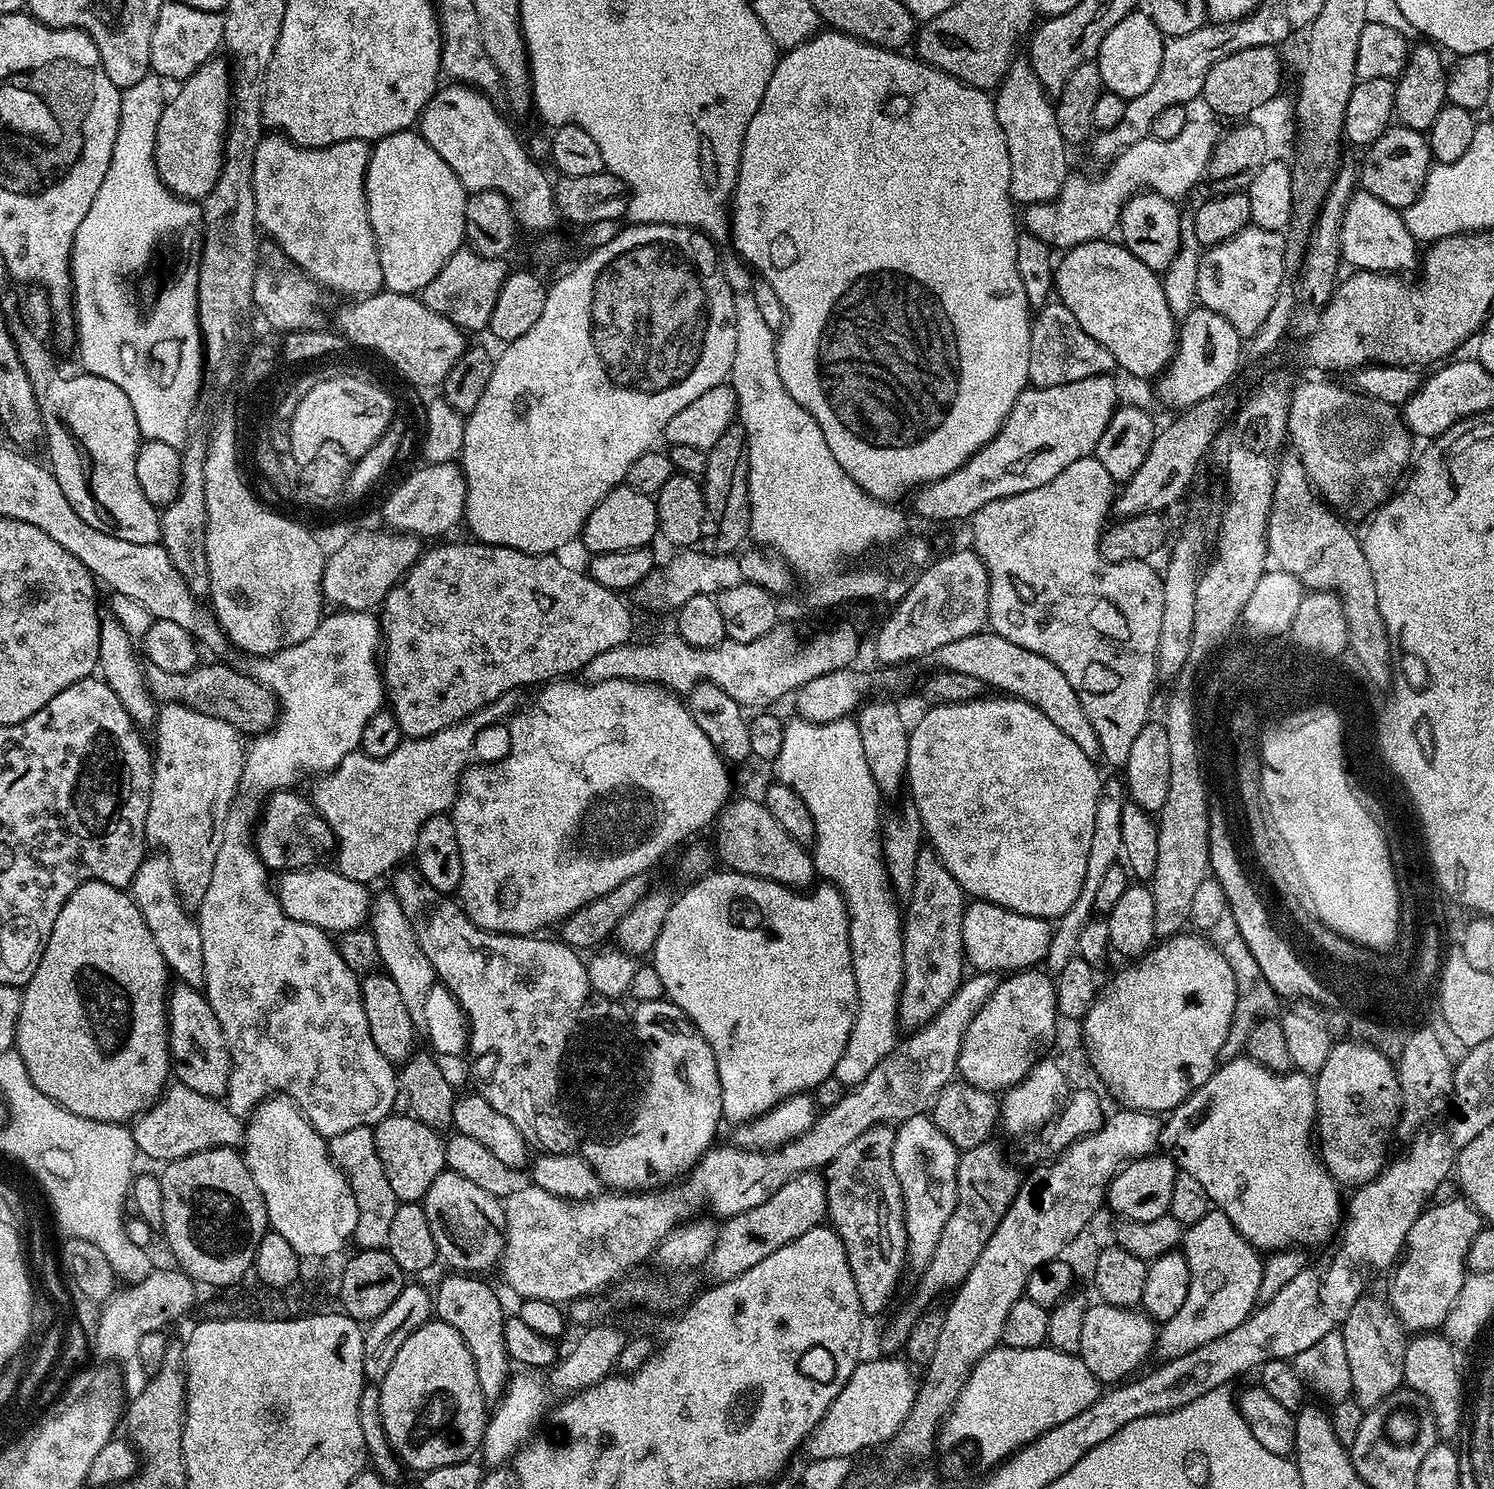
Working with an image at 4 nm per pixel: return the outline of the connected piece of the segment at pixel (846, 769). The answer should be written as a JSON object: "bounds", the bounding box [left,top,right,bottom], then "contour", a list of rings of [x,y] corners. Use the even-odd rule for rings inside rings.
{"bounds":[774,718,904,1086],"contour":[[[792,718],[792,721],[789,719],[784,725],[782,751],[778,753],[778,758],[774,762],[774,768],[776,768],[775,779],[779,783],[790,785],[803,798],[806,806],[810,806],[810,818],[814,818],[814,830],[816,831],[816,843],[811,849],[812,864],[816,867],[816,876],[821,881],[833,884],[840,891],[842,898],[846,902],[848,921],[850,922],[850,958],[852,959],[852,966],[854,968],[854,986],[856,987],[856,1017],[854,1018],[854,1026],[850,1030],[850,1038],[846,1042],[846,1050],[842,1050],[842,1058],[838,1058],[838,1066],[836,1067],[834,1078],[838,1082],[845,1084],[845,1086],[855,1086],[864,1081],[866,1074],[870,1074],[870,1070],[874,1070],[874,1066],[878,1066],[878,1062],[882,1062],[882,1058],[886,1058],[896,1049],[898,1043],[898,1035],[896,1036],[896,1028],[898,1029],[896,1011],[900,1005],[900,987],[904,981],[902,904],[893,889],[892,880],[888,876],[888,865],[884,858],[882,831],[880,832],[880,803],[882,803],[882,797],[878,786],[874,782],[874,774],[870,774],[870,766],[866,766],[866,754],[862,754],[862,738],[858,734],[856,721],[852,718],[834,720],[825,724],[811,724],[808,720],[799,718]]]}

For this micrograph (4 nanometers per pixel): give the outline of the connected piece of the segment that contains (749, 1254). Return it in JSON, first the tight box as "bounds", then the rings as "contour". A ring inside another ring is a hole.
{"bounds":[706,1171,828,1282],"contour":[[[819,1171],[798,1174],[782,1190],[774,1190],[762,1206],[746,1210],[737,1216],[727,1217],[719,1225],[716,1233],[716,1247],[706,1259],[709,1281],[719,1282],[738,1278],[750,1266],[762,1262],[769,1254],[774,1254],[778,1246],[786,1246],[794,1238],[806,1234],[811,1228],[821,1227],[828,1214],[828,1195],[826,1180]],[[724,1224],[724,1225],[723,1225]]]}

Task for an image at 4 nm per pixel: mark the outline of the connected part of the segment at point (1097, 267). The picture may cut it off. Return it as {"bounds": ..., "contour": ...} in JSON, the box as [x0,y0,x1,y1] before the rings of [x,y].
{"bounds":[1054,238,1178,381],"contour":[[[1108,238],[1091,240],[1067,249],[1054,268],[1054,292],[1059,303],[1064,304],[1074,318],[1078,318],[1078,326],[1082,326],[1082,330],[1086,330],[1094,342],[1102,342],[1102,346],[1114,354],[1117,369],[1125,368],[1130,375],[1151,381],[1163,373],[1176,352],[1178,320],[1170,314],[1170,306],[1166,306],[1161,277],[1150,270],[1146,262],[1138,262],[1138,258],[1134,258],[1123,243],[1112,242]]]}

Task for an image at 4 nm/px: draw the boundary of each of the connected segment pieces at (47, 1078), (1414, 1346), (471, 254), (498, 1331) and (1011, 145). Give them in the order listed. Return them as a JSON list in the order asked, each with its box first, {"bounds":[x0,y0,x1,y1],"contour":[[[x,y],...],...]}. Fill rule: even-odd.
[{"bounds":[14,880,170,1124],"contour":[[[91,880],[70,898],[58,910],[58,918],[52,927],[50,938],[44,947],[42,958],[30,978],[30,982],[24,985],[21,993],[21,1008],[16,1024],[16,1037],[14,1050],[26,1062],[26,1074],[30,1074],[30,1082],[42,1090],[46,1098],[58,1102],[70,1114],[78,1114],[82,1118],[90,1118],[98,1122],[107,1124],[124,1124],[125,1122],[135,1121],[136,1117],[144,1112],[151,1104],[155,1104],[157,1096],[164,1091],[166,1081],[170,1076],[170,1057],[168,1054],[168,994],[170,991],[170,971],[164,961],[161,950],[154,942],[154,936],[150,932],[146,919],[139,912],[139,907],[125,889],[115,888],[106,882]]]},{"bounds":[1404,1331,1464,1438],"contour":[[[1430,1331],[1409,1339],[1404,1359],[1404,1384],[1424,1395],[1436,1419],[1436,1431],[1444,1438],[1452,1438],[1448,1436],[1459,1430],[1460,1419],[1464,1416],[1464,1388],[1460,1385],[1460,1372],[1456,1369],[1455,1351],[1457,1349],[1447,1336]]]},{"bounds":[422,246,510,333],"contour":[[[462,246],[434,274],[434,278],[424,287],[422,299],[427,308],[442,314],[442,318],[450,318],[465,333],[484,332],[490,322],[490,314],[494,314],[494,302],[498,302],[498,292],[502,290],[502,282],[510,271],[503,259],[494,256],[483,256],[471,246]]]},{"bounds":[434,1274,510,1405],"contour":[[[448,1274],[434,1288],[434,1312],[439,1320],[454,1326],[474,1358],[478,1386],[482,1386],[485,1405],[495,1405],[510,1377],[510,1361],[504,1337],[506,1311],[500,1296],[484,1281],[472,1274]]]},{"bounds":[994,58,1070,205],"contour":[[[1017,58],[1008,67],[1000,87],[995,89],[994,103],[998,114],[998,126],[1002,126],[1002,134],[1006,134],[1006,150],[1010,154],[1010,192],[1017,205],[1046,204],[1056,199],[1062,190],[1064,180],[1070,175],[1068,168],[1069,145],[1064,143],[1062,130],[1058,130],[1058,118],[1050,94],[1038,82],[1038,74],[1034,74],[1027,59]]]}]

